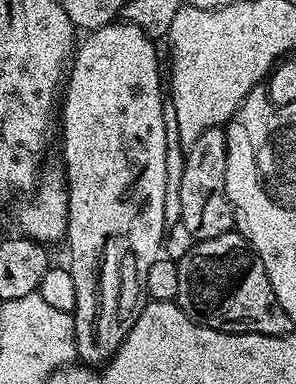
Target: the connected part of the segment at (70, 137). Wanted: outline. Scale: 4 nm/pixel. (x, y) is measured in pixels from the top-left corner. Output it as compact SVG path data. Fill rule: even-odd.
M114 20L108 22L103 28L98 30L90 30L84 35L85 38L80 39L79 45L76 47L75 53L71 59L71 65L67 70L67 81L63 86L63 101L59 106L59 126L61 126L65 131L62 132L61 138L65 141L65 174L63 173L64 181L67 183L67 189L69 191L69 232L67 235L67 243L69 242L69 262L67 261L67 269L71 272L71 280L75 280L75 304L77 305L71 312L74 320L75 328L75 340L77 341L77 358L80 359L82 363L88 364L90 367L97 368L102 364L109 361L110 358L116 354L117 349L123 344L123 340L127 340L127 336L131 332L131 328L135 328L135 320L139 320L142 308L145 307L147 301L147 295L145 293L145 285L147 284L147 271L150 270L151 264L155 264L155 260L162 257L163 254L163 243L165 240L167 227L164 224L164 212L163 212L163 196L166 191L166 153L167 153L167 143L166 139L166 129L163 126L163 108L166 103L163 101L163 74L161 78L161 70L157 67L157 50L155 47L154 39L149 38L148 35L141 30L140 27L134 22L124 21L124 20Z

